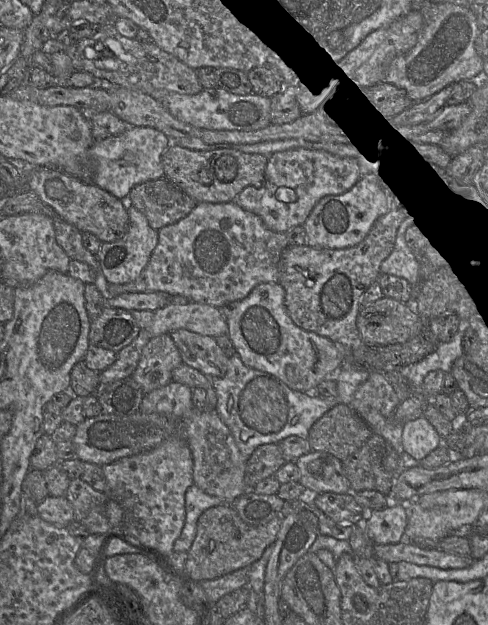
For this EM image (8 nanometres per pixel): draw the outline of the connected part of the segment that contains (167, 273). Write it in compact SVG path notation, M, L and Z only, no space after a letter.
M236 201L200 202L186 217L159 229L158 235L158 244L140 276L130 283L105 285L105 300L122 293L163 292L222 308L244 299L258 284L279 282L279 262L289 247L287 233L269 229L258 215L243 209Z

